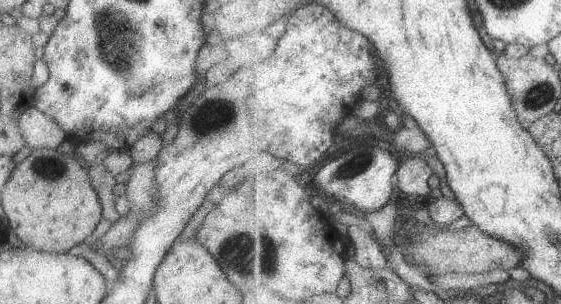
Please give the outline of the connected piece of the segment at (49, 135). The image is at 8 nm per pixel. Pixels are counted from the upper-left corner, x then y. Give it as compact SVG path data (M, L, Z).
M33 106L26 107L18 115L18 130L30 148L55 149L66 139L62 128Z

